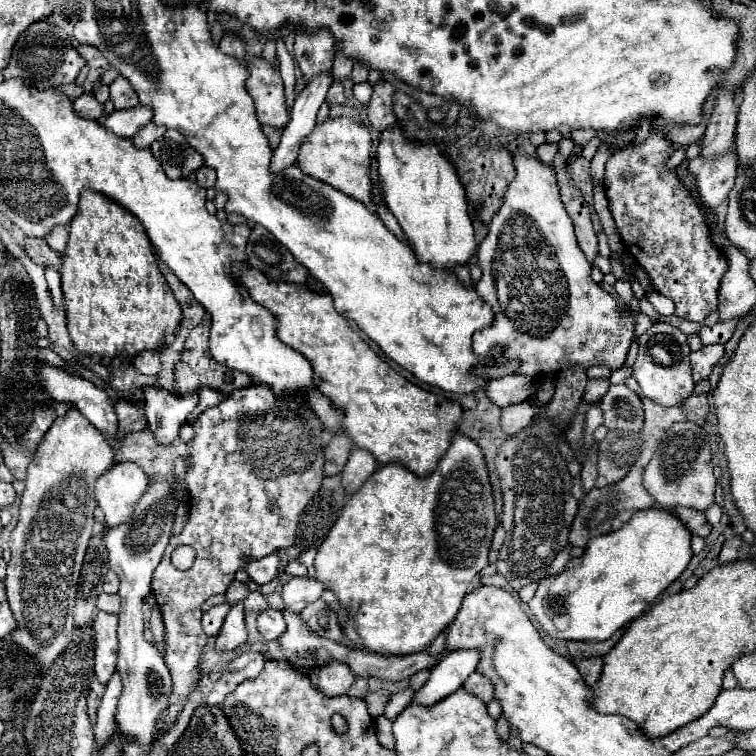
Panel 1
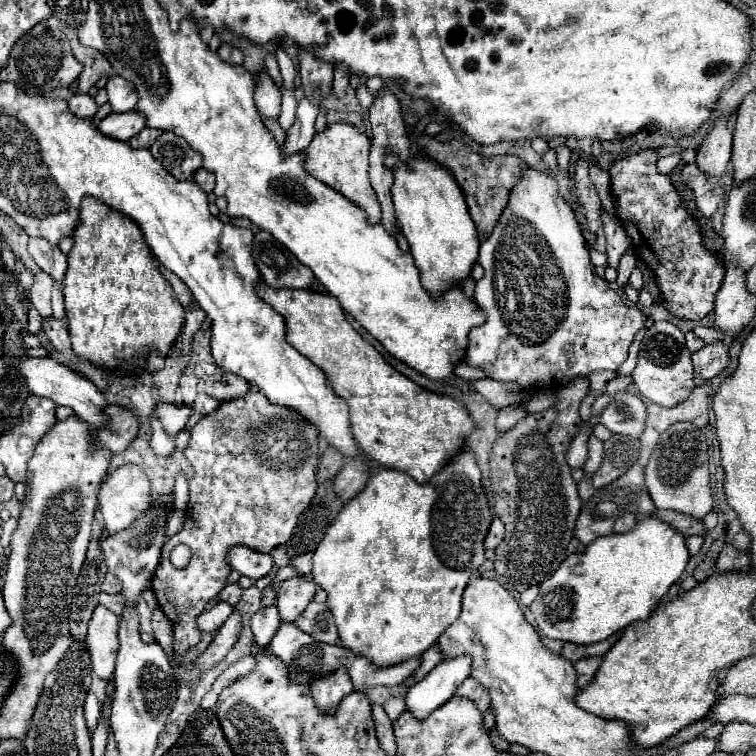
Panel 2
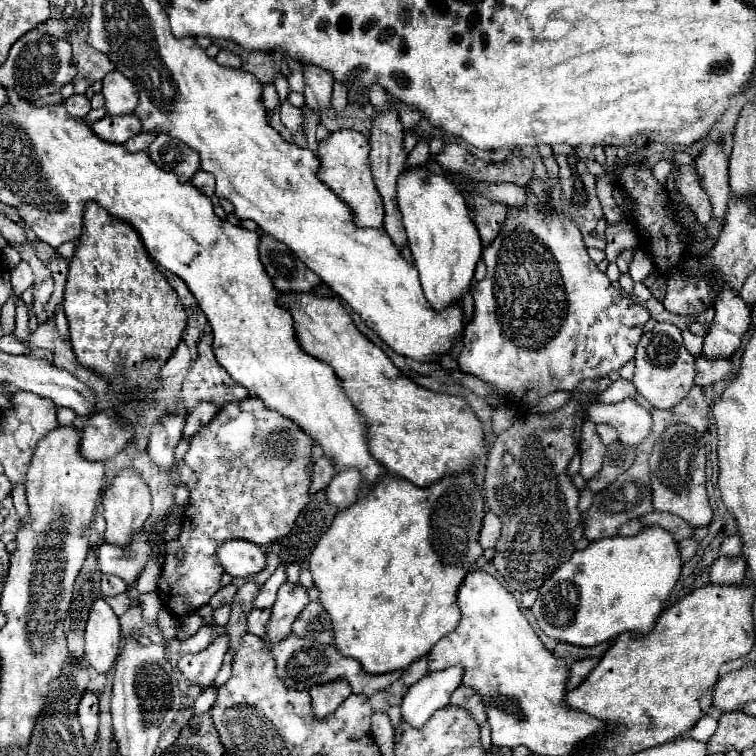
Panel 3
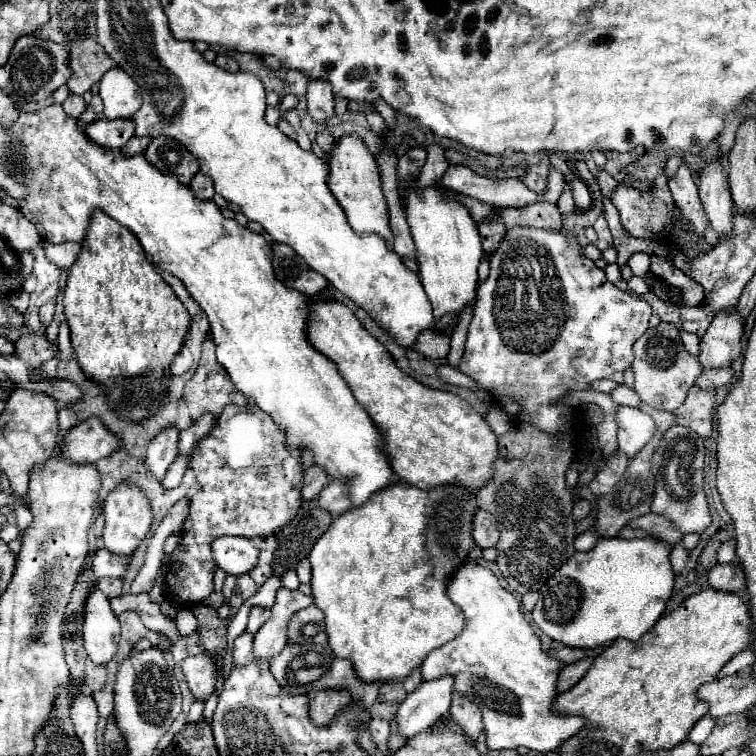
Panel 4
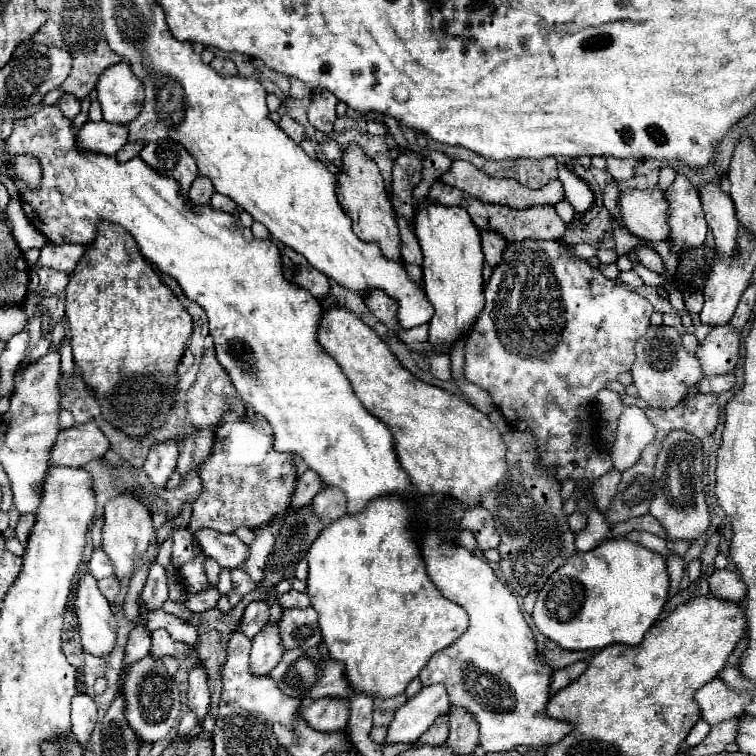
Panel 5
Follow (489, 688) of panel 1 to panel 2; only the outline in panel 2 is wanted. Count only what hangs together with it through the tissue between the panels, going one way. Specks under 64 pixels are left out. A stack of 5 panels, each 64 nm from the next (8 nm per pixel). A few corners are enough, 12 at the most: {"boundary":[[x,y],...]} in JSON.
{"boundary":[[472,676],[460,684],[456,696],[474,700],[482,714],[490,708],[490,696]]}

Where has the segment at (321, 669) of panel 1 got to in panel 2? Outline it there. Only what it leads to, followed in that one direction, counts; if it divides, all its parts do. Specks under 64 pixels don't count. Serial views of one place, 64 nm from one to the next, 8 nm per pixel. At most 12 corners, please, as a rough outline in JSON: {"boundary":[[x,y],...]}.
{"boundary":[[342,668],[310,684],[324,712],[334,712],[354,686]]}

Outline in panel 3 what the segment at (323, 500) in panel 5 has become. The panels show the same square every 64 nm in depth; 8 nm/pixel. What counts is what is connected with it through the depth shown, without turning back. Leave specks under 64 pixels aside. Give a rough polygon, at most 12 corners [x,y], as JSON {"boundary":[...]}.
{"boundary":[[360,470],[338,472],[326,488],[328,502],[340,510],[358,496]]}

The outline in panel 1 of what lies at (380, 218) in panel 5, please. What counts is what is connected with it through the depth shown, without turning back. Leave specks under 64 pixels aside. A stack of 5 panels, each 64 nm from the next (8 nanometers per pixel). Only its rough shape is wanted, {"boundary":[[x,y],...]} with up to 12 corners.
{"boundary":[[348,116],[316,122],[296,162],[370,202],[372,138]]}

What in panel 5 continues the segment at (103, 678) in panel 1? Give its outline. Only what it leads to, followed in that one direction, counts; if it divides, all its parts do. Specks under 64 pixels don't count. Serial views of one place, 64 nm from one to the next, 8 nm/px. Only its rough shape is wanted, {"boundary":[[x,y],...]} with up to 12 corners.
{"boundary":[[90,572],[74,610],[84,650],[108,656],[118,624]]}

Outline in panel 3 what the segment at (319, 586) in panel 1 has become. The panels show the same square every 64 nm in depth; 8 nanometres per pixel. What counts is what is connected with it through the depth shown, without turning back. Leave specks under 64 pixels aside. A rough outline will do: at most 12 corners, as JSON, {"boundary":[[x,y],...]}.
{"boundary":[[284,582],[272,606],[268,640],[290,634],[292,622],[310,602],[298,582]]}

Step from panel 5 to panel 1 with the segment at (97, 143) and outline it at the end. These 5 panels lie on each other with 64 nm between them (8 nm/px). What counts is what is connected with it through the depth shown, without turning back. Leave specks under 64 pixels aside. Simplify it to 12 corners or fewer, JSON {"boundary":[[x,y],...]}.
{"boundary":[[150,106],[114,110],[104,126],[132,138],[152,122]]}

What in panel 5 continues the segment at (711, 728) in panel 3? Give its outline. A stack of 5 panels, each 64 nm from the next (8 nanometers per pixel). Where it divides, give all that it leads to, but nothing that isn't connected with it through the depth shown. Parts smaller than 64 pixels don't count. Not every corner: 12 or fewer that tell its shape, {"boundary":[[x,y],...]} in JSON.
{"boundary":[[698,720],[686,736],[686,746],[696,746],[708,736],[710,724]]}

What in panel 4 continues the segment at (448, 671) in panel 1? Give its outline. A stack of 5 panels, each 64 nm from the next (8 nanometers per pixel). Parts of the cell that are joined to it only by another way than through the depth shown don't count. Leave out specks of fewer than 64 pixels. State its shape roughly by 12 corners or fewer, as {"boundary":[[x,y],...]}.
{"boundary":[[454,678],[420,682],[398,706],[408,740],[450,710]]}

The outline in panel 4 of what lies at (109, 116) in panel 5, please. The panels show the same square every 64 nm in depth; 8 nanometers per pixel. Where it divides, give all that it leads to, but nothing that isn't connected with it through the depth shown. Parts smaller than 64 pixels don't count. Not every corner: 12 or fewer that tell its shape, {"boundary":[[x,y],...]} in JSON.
{"boundary":[[120,68],[102,76],[104,116],[132,118],[138,86]]}

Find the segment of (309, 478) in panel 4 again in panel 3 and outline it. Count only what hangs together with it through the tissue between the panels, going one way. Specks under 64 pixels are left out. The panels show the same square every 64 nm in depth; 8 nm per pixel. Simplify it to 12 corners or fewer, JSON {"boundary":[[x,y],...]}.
{"boundary":[[322,456],[312,470],[310,492],[326,488],[336,466]]}

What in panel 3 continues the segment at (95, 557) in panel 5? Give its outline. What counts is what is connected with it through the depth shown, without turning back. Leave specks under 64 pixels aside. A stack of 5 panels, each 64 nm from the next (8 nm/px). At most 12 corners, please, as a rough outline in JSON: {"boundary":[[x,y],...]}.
{"boundary":[[146,528],[130,538],[130,548],[98,546],[102,574],[136,586],[152,558],[154,538]]}

